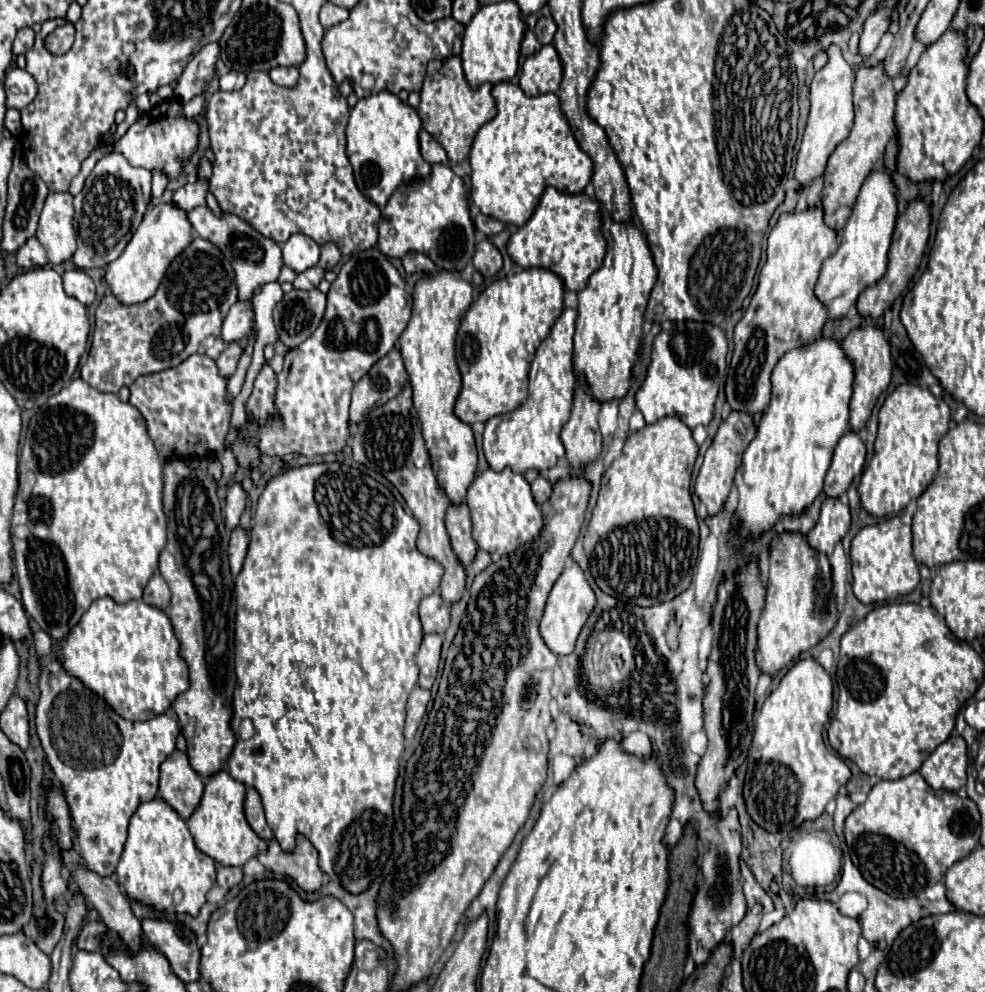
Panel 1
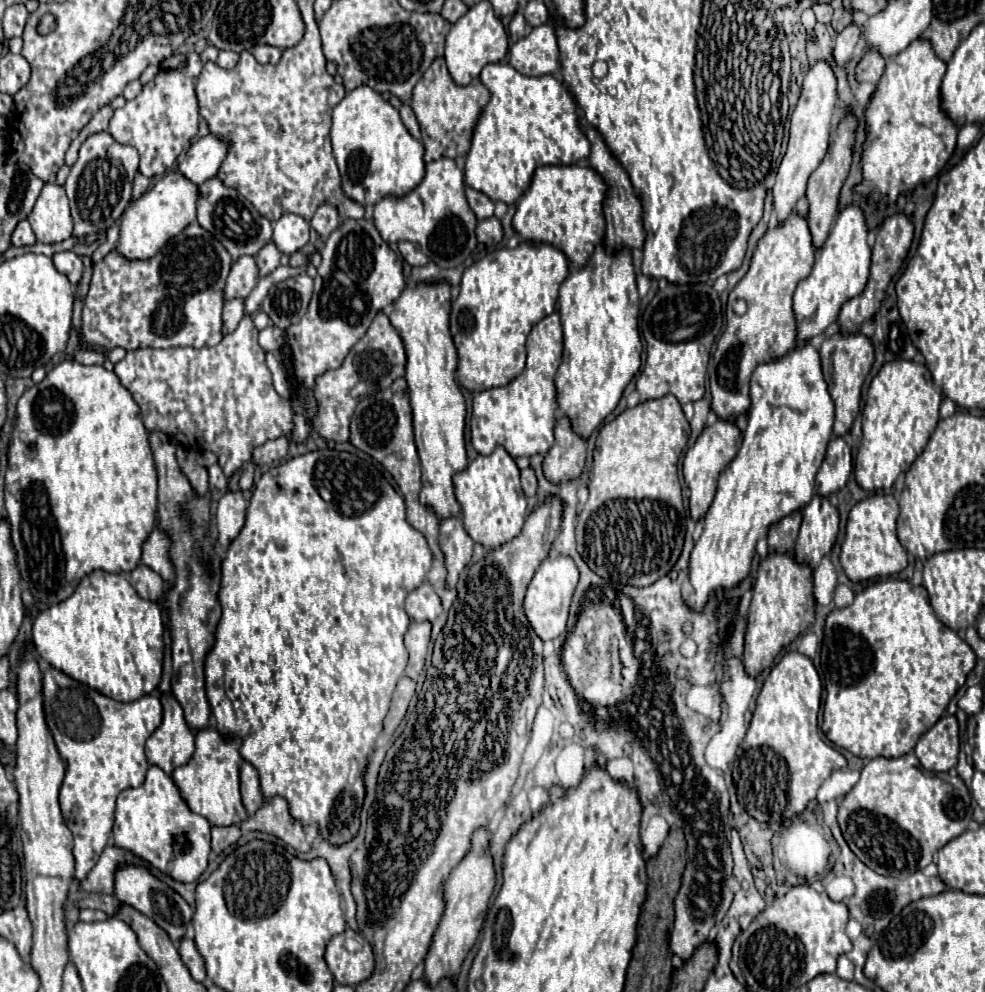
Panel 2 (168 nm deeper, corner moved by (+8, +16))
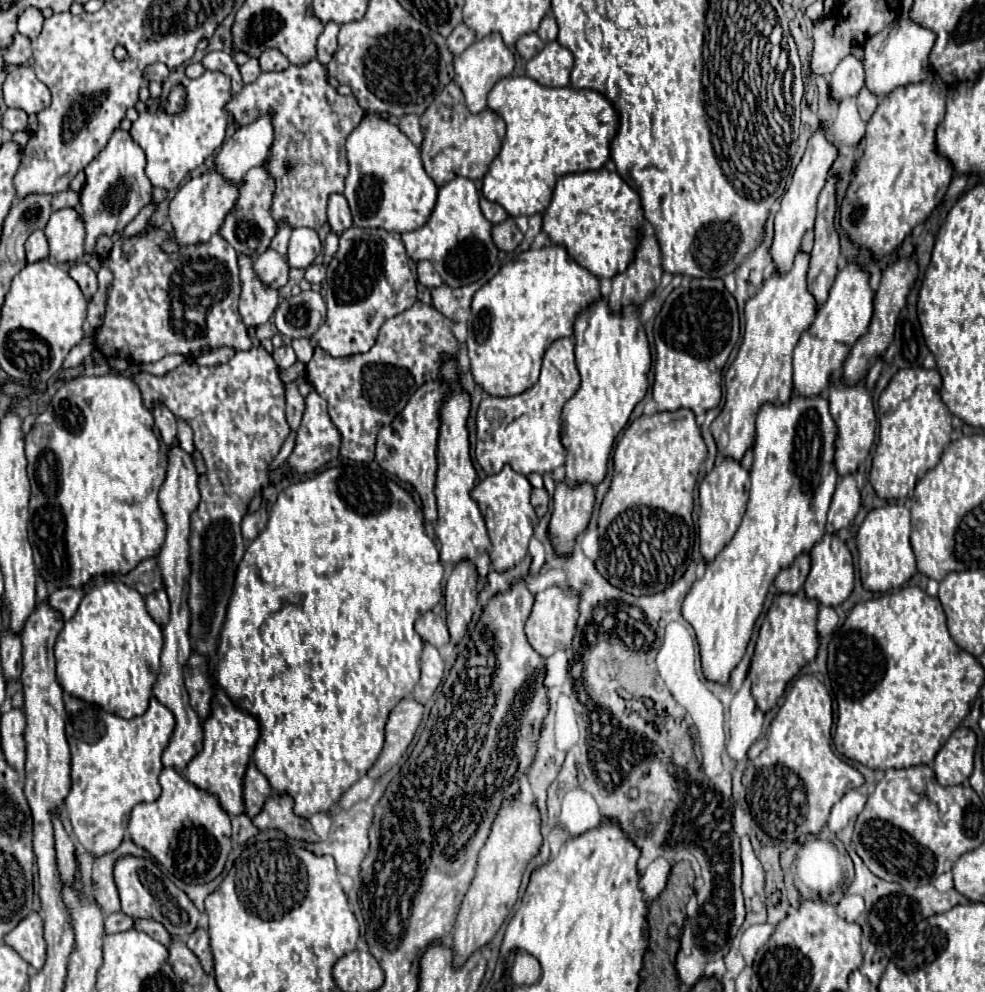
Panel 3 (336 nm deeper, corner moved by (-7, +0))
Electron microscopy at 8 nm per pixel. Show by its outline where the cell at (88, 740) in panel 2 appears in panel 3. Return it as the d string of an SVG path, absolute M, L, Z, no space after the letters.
M67 692L63 700L67 708L67 742L71 746L73 780L71 792L65 798L65 812L73 826L75 840L89 856L99 858L113 852L123 842L133 806L159 798L161 754L173 734L175 716L155 698L143 716L131 720L123 720L105 710L103 716L97 716L93 704L69 696Z

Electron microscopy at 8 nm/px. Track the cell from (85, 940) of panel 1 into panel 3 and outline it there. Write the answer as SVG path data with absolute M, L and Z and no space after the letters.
M115 912L115 914L105 916L105 934L115 934L115 932L131 930L131 928L133 928L133 918L129 918L123 912Z

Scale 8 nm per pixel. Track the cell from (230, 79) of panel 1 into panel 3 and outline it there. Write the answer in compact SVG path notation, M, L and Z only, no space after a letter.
M251 58L249 62L245 62L245 64L239 68L239 72L241 72L243 84L251 84L253 80L257 80L257 76L261 74L261 68L259 68L257 58Z

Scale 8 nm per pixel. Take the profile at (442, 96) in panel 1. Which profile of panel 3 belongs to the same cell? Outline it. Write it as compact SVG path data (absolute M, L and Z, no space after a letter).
M455 82L447 84L425 110L421 116L421 128L425 132L425 140L421 144L423 166L437 186L443 186L455 176L481 180L493 158L499 154L501 142L505 138L503 118L491 108L485 108L481 114L471 114L465 106L463 92Z

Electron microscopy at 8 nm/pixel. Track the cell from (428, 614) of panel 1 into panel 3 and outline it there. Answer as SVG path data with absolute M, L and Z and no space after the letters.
M425 612L417 622L415 622L415 630L417 634L433 644L435 648L441 648L445 644L449 644L449 628L447 628L447 622L437 616L435 612Z

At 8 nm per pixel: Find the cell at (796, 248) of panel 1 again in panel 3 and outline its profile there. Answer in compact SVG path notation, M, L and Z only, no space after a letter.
M799 250L795 256L795 264L789 272L781 274L781 272L773 272L761 286L761 290L747 300L745 304L745 332L743 332L743 342L741 348L737 352L737 358L733 360L733 364L729 366L727 374L725 374L725 408L721 410L721 414L715 418L715 422L711 424L711 432L715 436L717 448L723 456L731 456L735 460L741 460L745 450L755 442L755 416L759 412L759 408L765 402L773 402L773 404L783 404L791 398L793 394L793 350L795 344L801 338L801 332L807 330L811 326L811 320L815 318L817 312L817 302L813 298L813 294L807 288L807 272L809 272L809 260L811 254Z

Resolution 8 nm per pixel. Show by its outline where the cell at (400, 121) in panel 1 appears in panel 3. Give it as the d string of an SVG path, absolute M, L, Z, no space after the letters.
M365 114L347 138L349 174L343 196L349 200L353 224L361 228L383 228L387 232L409 232L421 228L437 200L437 184L427 176L419 148L379 114Z

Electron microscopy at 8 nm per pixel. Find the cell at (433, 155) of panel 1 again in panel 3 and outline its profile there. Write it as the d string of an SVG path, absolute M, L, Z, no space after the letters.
M403 116L399 128L407 134L407 138L415 146L421 146L423 144L423 130L421 130L421 124L419 124L419 116Z

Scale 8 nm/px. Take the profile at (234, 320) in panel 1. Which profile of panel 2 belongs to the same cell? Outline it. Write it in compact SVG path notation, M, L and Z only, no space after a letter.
M240 256L232 264L224 294L228 300L246 298L254 290L254 286L258 284L258 280L260 280L260 274L256 268L256 258L254 256Z

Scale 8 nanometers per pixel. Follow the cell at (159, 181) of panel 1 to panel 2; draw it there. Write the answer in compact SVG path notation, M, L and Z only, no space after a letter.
M138 172L134 178L134 186L132 186L132 200L138 200L148 190L148 186L150 186L150 180Z

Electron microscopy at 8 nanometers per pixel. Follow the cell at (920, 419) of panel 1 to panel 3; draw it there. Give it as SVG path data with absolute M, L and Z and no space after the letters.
M899 370L879 398L879 442L869 474L875 494L883 500L905 498L917 480L931 470L951 440L951 412L939 396L941 376L937 370Z

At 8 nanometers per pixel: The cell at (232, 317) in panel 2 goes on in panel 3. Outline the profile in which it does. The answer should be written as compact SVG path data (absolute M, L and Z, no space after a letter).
M239 256L241 268L241 300L239 300L239 314L247 328L257 328L267 324L277 308L277 290L263 288L253 272L253 260L247 256Z

